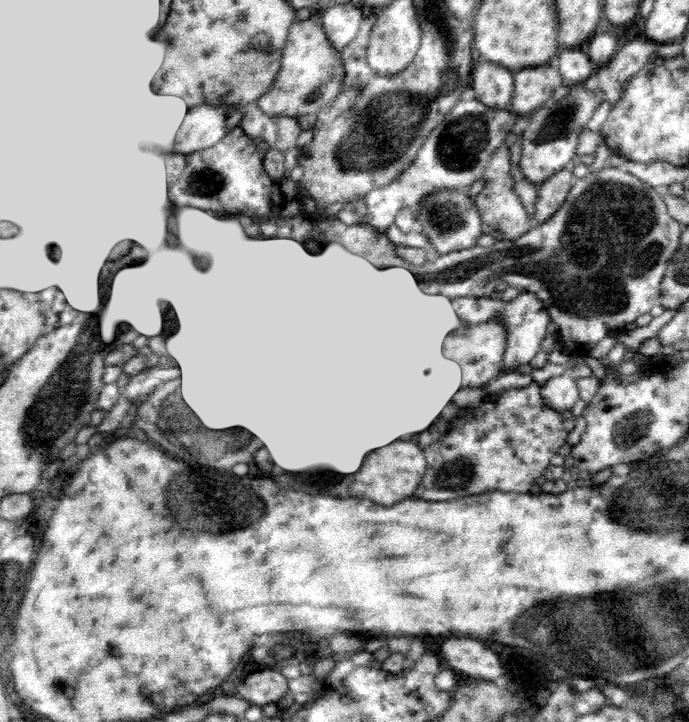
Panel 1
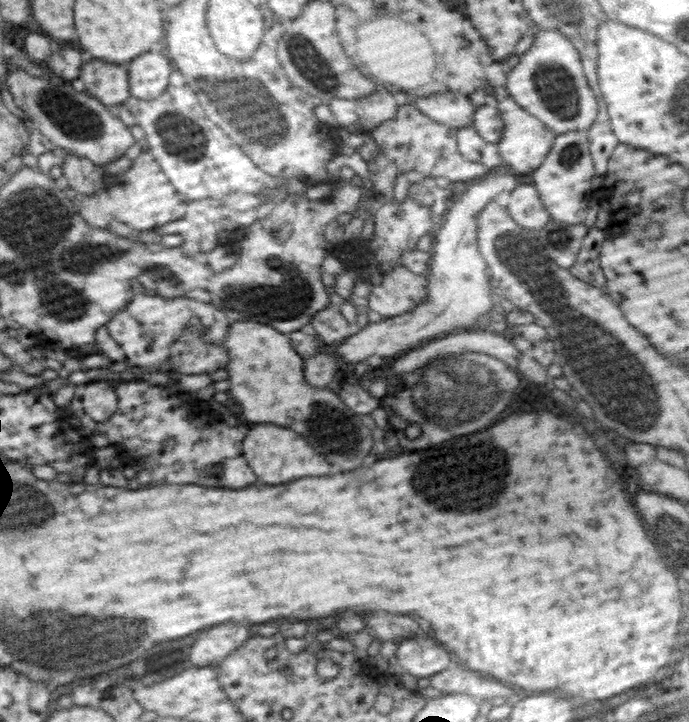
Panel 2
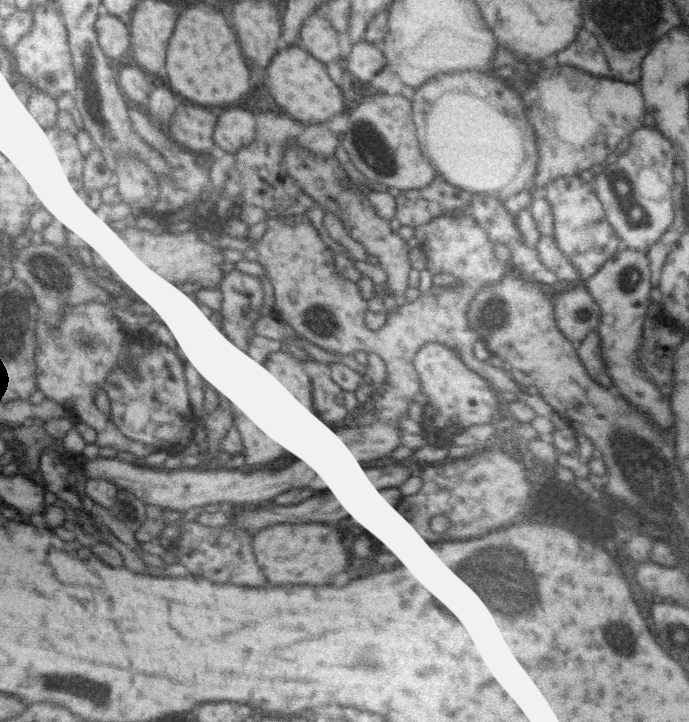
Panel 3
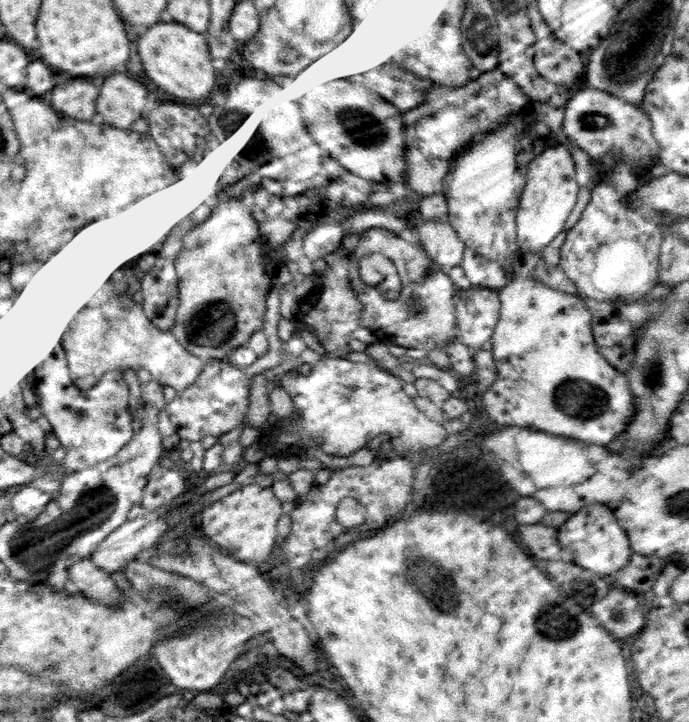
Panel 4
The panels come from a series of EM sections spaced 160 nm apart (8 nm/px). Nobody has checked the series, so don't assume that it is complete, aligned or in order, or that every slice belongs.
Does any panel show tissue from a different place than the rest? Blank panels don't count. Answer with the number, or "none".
none

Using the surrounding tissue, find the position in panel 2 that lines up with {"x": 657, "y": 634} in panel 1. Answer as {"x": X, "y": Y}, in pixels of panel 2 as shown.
{"x": 26, "y": 642}

